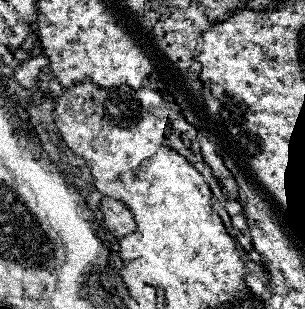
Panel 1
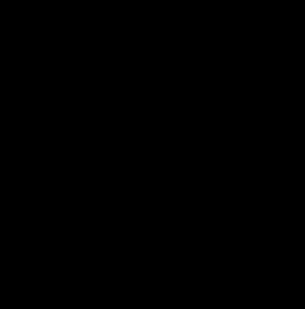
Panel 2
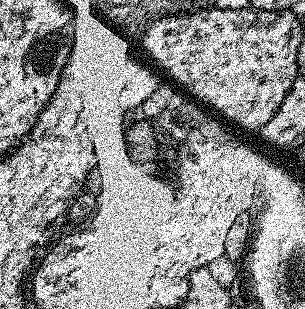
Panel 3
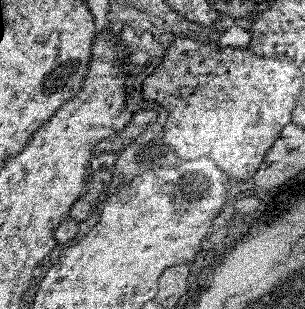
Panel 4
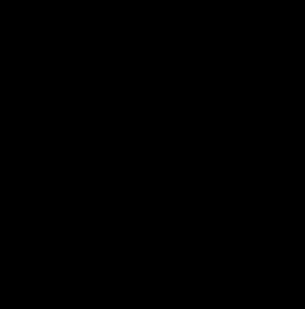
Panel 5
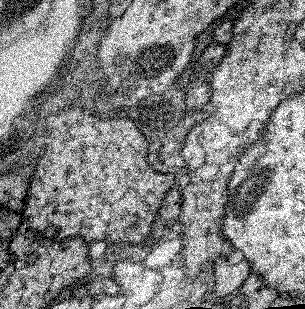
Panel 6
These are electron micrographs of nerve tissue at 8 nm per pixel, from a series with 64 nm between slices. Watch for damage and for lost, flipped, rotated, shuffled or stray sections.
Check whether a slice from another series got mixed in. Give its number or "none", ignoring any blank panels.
none

